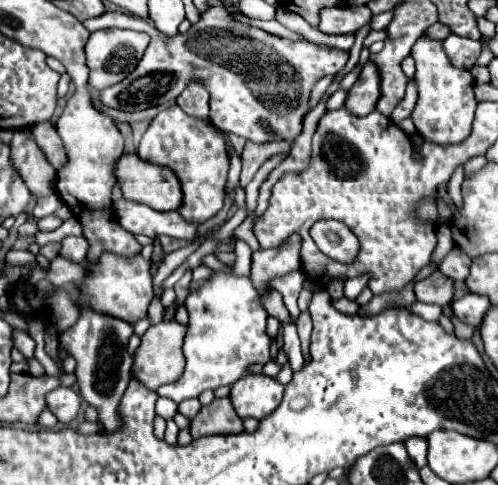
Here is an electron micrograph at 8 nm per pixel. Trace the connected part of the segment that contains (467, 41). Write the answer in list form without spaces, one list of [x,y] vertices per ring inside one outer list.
[[[450,34],[444,40],[444,48],[446,48],[446,54],[450,56],[450,62],[456,68],[470,70],[476,64],[478,56],[480,56],[482,44],[478,40],[472,40],[472,38],[462,38],[462,36]]]

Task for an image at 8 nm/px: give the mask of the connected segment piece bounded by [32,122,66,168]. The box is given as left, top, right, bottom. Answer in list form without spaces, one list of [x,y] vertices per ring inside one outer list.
[[[38,122],[32,126],[32,134],[34,134],[36,142],[42,146],[42,150],[46,152],[50,164],[54,168],[60,168],[66,162],[66,156],[62,152],[62,144],[58,140],[56,128],[50,122]]]

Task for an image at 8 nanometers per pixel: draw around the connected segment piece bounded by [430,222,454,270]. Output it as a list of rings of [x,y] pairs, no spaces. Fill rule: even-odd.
[[[448,222],[446,224],[440,224],[440,228],[438,228],[438,244],[436,244],[436,250],[434,250],[434,254],[432,254],[432,260],[430,260],[430,264],[434,266],[434,270],[438,270],[440,268],[440,264],[442,264],[442,260],[446,258],[446,254],[454,248],[454,242],[452,242],[452,234],[450,234],[450,230],[448,230]]]

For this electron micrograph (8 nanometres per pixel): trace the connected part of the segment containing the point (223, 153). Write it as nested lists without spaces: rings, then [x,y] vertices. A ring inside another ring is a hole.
[[[180,106],[162,110],[144,132],[138,146],[138,156],[146,162],[168,166],[176,172],[184,190],[184,204],[182,208],[178,208],[178,212],[188,222],[206,222],[222,208],[224,186],[230,170],[230,150],[226,144],[226,136],[208,120],[194,118]]]

